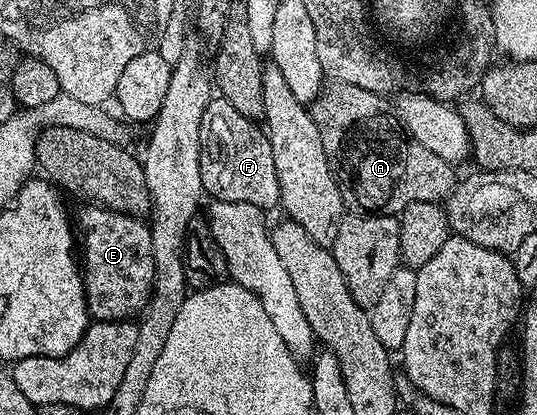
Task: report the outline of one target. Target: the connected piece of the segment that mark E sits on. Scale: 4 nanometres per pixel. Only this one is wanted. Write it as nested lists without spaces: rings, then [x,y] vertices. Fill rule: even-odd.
[[[88,206],[76,216],[80,229],[80,267],[86,291],[86,309],[95,321],[130,320],[142,314],[154,292],[154,260],[151,225],[145,219],[99,206]]]

